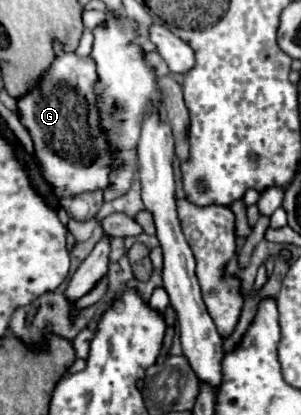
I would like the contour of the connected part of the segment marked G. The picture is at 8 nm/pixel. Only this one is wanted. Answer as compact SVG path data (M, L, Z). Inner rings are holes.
M54 40L54 54L56 54L56 58L54 58L52 66L34 82L34 86L32 86L24 96L20 96L20 98L16 100L16 104L18 104L18 114L20 114L18 120L20 120L20 124L28 130L28 134L30 134L30 138L32 138L32 142L34 142L34 158L40 162L40 172L42 172L44 180L52 186L56 198L72 198L72 196L78 196L78 194L84 194L84 192L92 192L92 190L106 190L106 188L110 186L112 160L114 160L114 154L116 154L116 152L112 150L112 144L108 142L108 138L104 138L104 130L100 130L98 94L94 92L94 86L96 86L96 64L92 62L90 56L78 56L76 52L66 52L66 50L62 48L62 44L56 42L56 40Z

